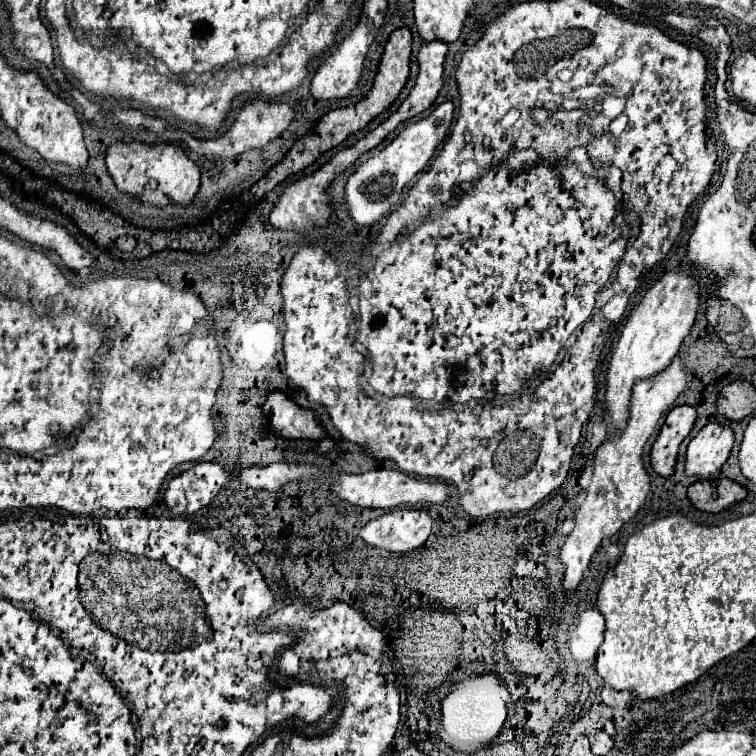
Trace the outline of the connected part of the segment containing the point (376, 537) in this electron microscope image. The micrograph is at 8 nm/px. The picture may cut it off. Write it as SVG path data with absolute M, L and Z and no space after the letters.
M398 508L364 526L364 542L388 552L410 552L420 548L432 528L426 510Z

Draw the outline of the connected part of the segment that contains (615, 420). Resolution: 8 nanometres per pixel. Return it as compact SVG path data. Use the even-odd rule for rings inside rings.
M682 272L664 274L644 296L644 300L630 314L622 336L612 354L606 372L606 400L604 410L608 414L606 440L620 436L628 426L628 410L632 388L638 380L652 378L666 370L676 356L682 340L688 336L698 310L698 282Z

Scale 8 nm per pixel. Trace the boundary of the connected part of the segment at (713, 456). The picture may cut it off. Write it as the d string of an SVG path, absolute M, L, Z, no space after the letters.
M706 424L688 444L686 476L708 478L722 468L730 456L734 434L728 426Z

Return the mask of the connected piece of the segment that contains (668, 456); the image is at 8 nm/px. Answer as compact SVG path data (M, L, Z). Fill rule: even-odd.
M688 404L676 406L668 412L666 422L660 428L660 434L650 450L650 464L660 476L668 478L674 474L678 446L690 434L694 420L696 420L696 410Z

